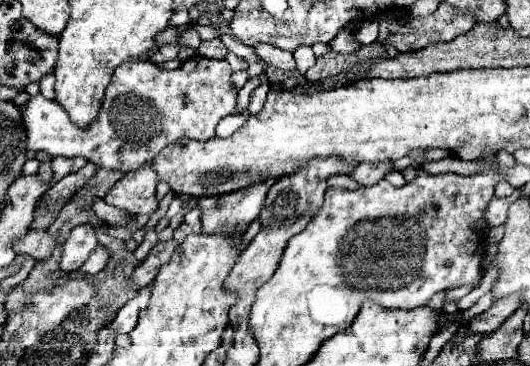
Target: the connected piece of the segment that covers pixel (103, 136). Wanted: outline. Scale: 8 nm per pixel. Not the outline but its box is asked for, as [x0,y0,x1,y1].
[23,57,237,171]

